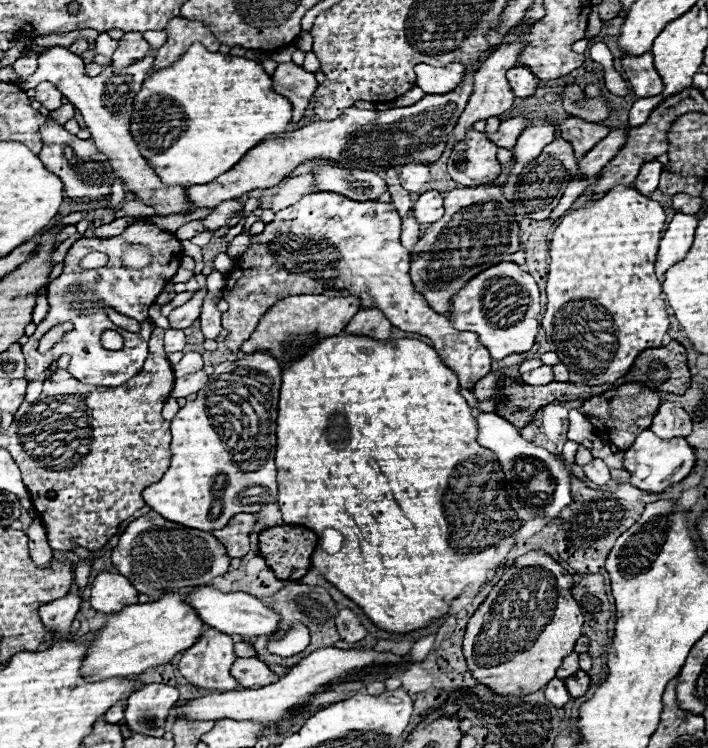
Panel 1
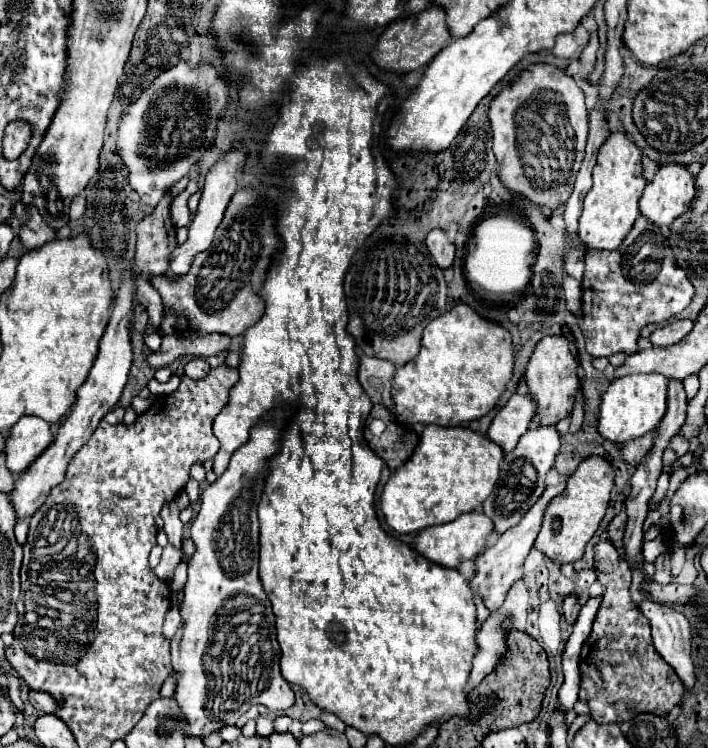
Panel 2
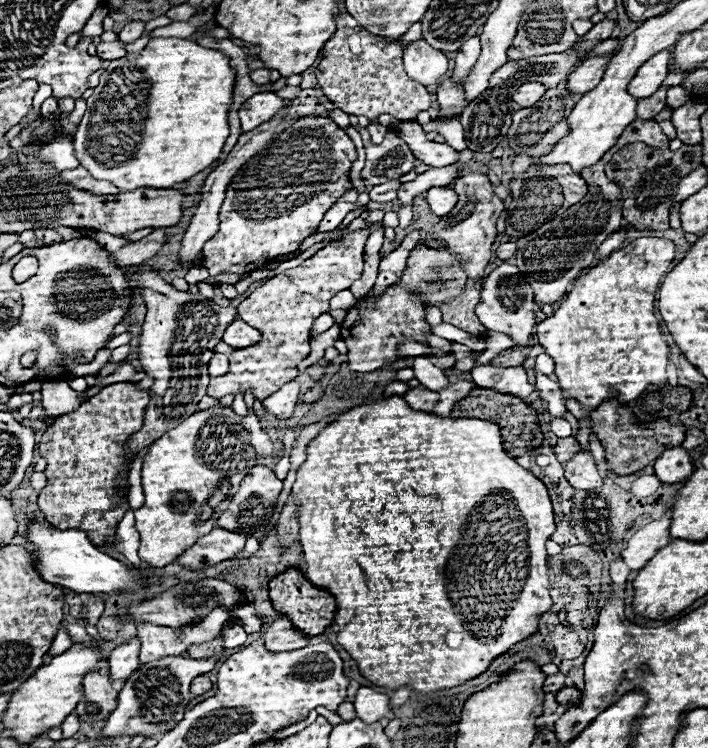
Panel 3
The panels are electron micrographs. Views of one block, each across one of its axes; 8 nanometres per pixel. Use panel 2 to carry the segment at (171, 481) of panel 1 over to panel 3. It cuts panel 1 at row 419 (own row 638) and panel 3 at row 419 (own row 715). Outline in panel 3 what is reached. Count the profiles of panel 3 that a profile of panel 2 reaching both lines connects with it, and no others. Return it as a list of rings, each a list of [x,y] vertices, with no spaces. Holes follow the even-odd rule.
[[[212,406],[210,410],[198,410],[184,418],[174,430],[160,436],[148,450],[142,466],[142,488],[146,502],[142,508],[134,510],[136,528],[140,532],[140,558],[154,568],[172,564],[180,552],[186,552],[200,536],[206,536],[218,522],[220,514],[230,504],[232,496],[238,492],[242,478],[250,468],[256,466],[258,454],[250,444],[250,434],[242,428],[242,416],[232,408]]]

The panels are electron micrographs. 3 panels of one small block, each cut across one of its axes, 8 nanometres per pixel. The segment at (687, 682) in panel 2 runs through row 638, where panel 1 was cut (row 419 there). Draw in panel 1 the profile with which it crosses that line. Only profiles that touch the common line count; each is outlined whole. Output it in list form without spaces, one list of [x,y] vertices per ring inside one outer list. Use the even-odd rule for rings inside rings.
[[[662,402],[654,420],[652,420],[652,426],[650,430],[660,436],[660,438],[676,438],[676,436],[690,436],[692,432],[692,420],[690,416],[680,408],[676,406],[674,402]]]

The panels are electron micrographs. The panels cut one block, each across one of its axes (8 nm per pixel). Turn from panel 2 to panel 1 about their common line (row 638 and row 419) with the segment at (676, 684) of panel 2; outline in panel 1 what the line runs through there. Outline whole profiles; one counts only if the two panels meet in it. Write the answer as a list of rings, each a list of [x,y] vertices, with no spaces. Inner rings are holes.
[[[632,382],[632,384],[624,384],[614,390],[604,392],[604,394],[590,396],[590,398],[582,400],[580,412],[592,422],[592,426],[596,428],[598,436],[604,442],[616,444],[618,450],[628,450],[634,444],[636,436],[650,428],[652,416],[656,414],[656,408],[660,406],[660,402],[662,400],[660,400],[658,392],[652,392],[650,388],[646,388],[638,382]]]

